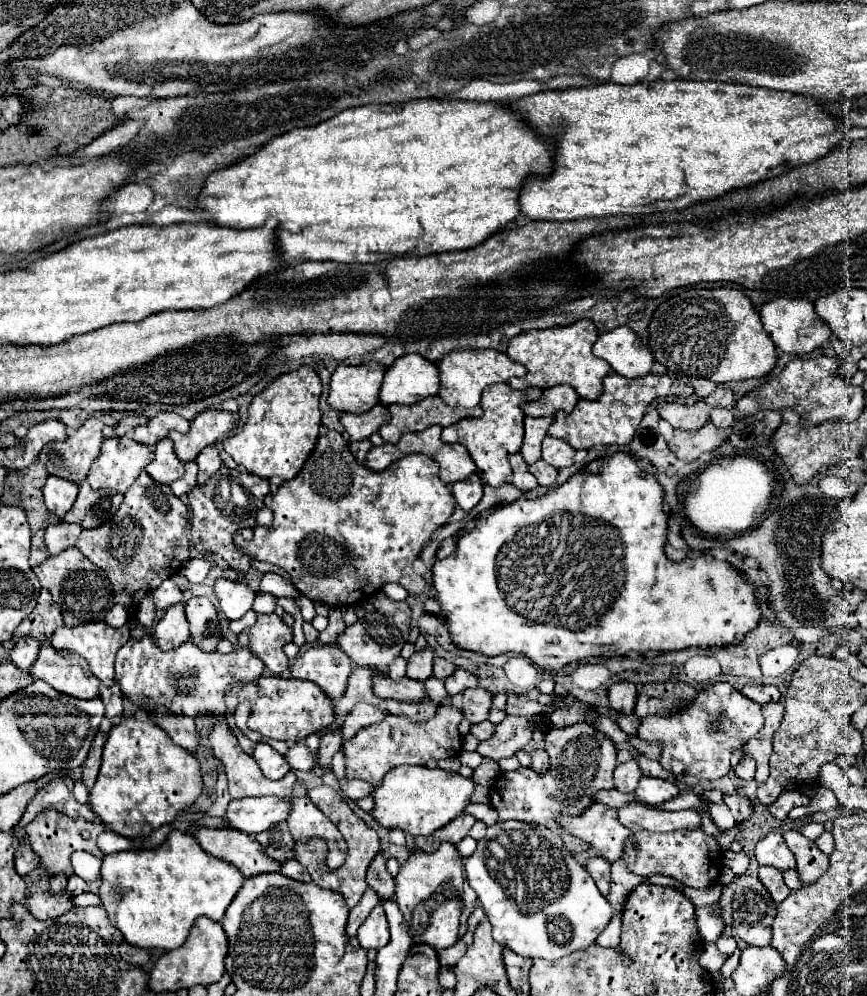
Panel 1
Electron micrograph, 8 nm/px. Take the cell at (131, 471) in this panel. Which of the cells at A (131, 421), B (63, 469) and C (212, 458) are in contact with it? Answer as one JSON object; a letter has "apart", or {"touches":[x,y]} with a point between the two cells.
{"A":{"touches":[117,436]},"B":{"touches":[94,458]},"C":"apart"}

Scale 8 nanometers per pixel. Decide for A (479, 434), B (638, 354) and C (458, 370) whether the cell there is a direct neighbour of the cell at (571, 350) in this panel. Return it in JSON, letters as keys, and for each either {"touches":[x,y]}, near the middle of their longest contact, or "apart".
{"A":{"touches":[524,388]},"B":{"touches":[598,356]},"C":{"touches":[517,362]}}

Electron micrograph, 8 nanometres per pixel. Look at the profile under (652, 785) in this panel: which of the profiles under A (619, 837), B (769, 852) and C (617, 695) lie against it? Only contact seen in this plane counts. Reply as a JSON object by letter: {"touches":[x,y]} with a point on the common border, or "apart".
{"A":"apart","B":"apart","C":"apart"}

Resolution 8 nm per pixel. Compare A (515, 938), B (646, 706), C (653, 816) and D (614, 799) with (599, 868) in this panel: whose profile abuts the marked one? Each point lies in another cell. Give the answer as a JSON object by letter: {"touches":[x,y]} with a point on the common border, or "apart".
{"A":{"touches":[594,881]},"B":"apart","C":"apart","D":"apart"}

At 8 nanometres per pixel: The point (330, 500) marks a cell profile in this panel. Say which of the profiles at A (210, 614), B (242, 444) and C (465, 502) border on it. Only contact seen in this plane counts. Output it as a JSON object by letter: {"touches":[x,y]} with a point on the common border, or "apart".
{"A":"apart","B":{"touches":[306,458]},"C":{"touches":[453,496]}}

